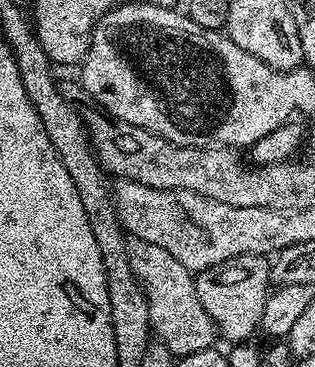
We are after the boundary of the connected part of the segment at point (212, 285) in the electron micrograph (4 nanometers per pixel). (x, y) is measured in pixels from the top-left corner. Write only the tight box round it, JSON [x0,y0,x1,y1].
[194,255,272,345]

